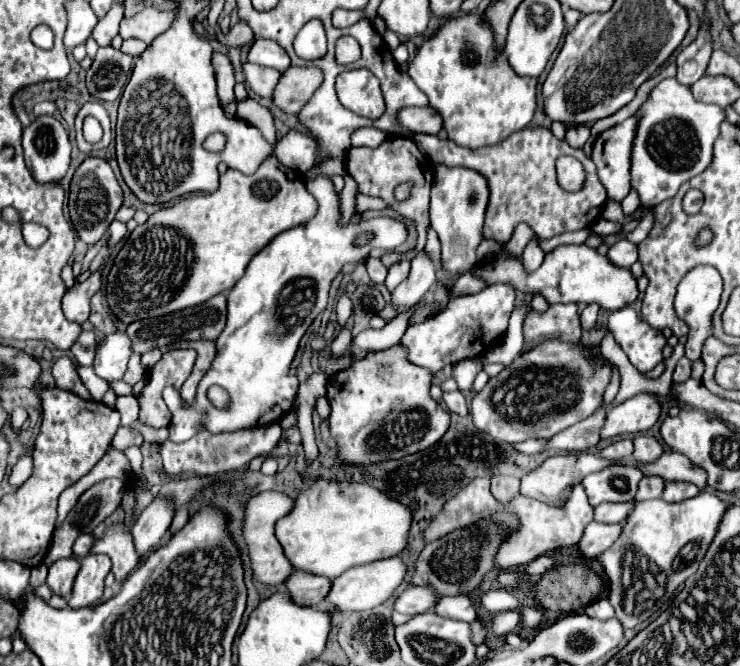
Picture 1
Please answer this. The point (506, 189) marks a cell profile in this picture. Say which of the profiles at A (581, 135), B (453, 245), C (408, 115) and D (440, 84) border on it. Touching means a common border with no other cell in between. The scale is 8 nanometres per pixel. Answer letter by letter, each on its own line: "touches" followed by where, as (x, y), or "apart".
A: touches (571, 145)
B: touches (487, 187)
C: touches (425, 133)
D: touches (486, 145)

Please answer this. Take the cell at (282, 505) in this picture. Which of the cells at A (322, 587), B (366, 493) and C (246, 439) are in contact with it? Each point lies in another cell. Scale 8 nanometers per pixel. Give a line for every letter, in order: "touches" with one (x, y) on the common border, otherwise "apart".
A: touches (287, 578)
B: touches (279, 540)
C: apart

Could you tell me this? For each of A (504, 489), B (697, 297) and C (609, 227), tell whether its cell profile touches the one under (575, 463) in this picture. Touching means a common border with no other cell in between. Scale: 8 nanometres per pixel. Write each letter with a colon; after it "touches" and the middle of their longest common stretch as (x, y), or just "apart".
A: touches (519, 487)
B: apart
C: apart

